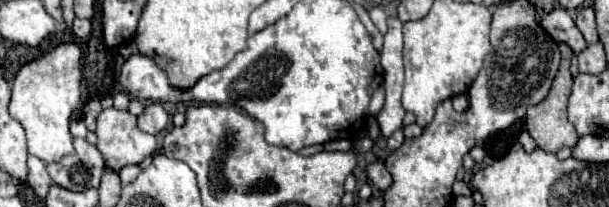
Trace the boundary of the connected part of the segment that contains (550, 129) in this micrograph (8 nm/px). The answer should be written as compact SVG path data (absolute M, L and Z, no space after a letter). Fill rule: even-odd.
M559 43L559 51L561 51L561 65L559 65L559 71L553 79L553 85L551 85L547 97L541 103L537 103L535 107L527 109L527 115L525 115L525 125L527 125L529 135L537 141L537 145L543 151L551 151L551 153L557 153L561 147L575 147L575 143L579 139L579 135L575 133L575 127L567 119L567 97L571 93L571 83L573 83L573 77L569 73L569 61L571 61L573 51L567 47L567 53L565 53L563 43Z

